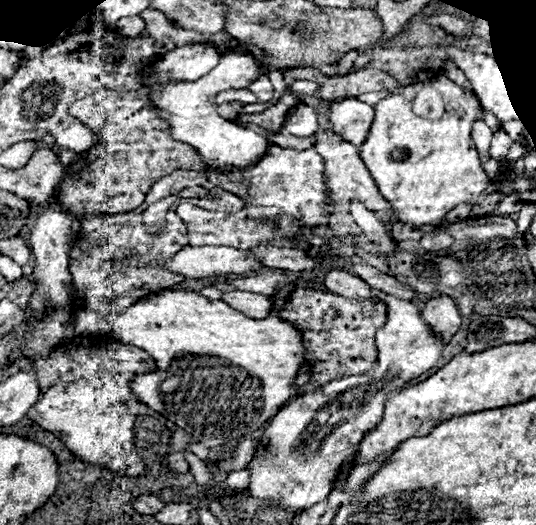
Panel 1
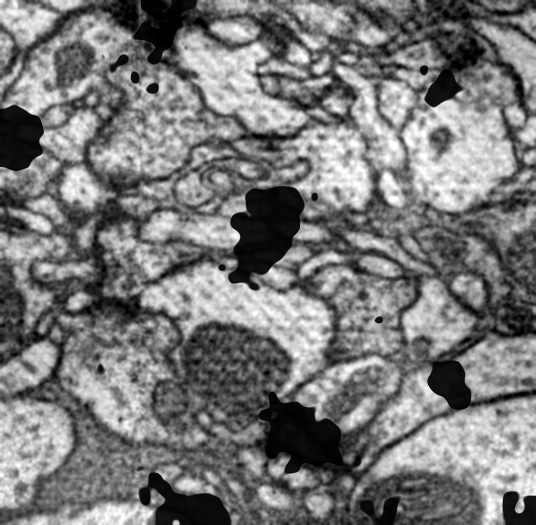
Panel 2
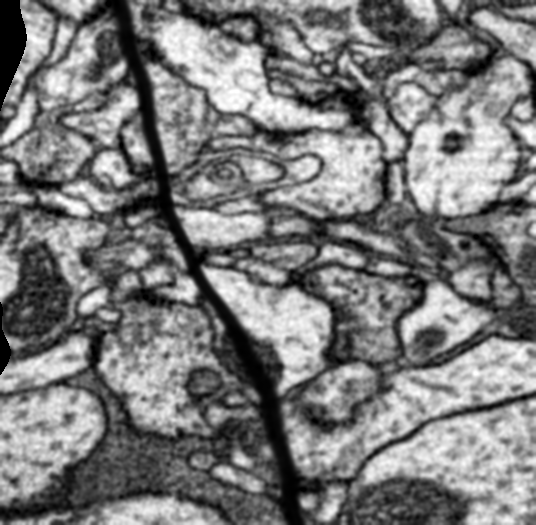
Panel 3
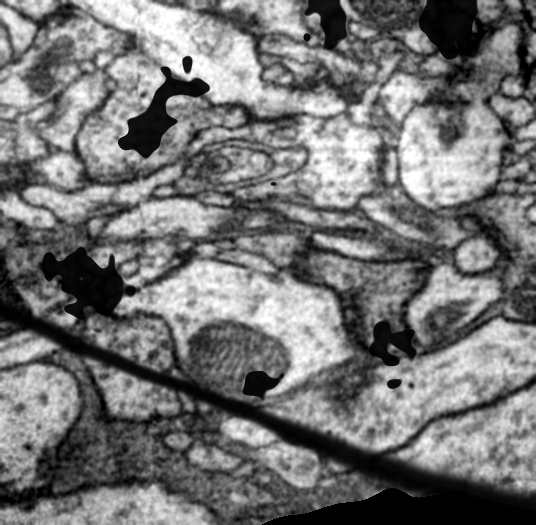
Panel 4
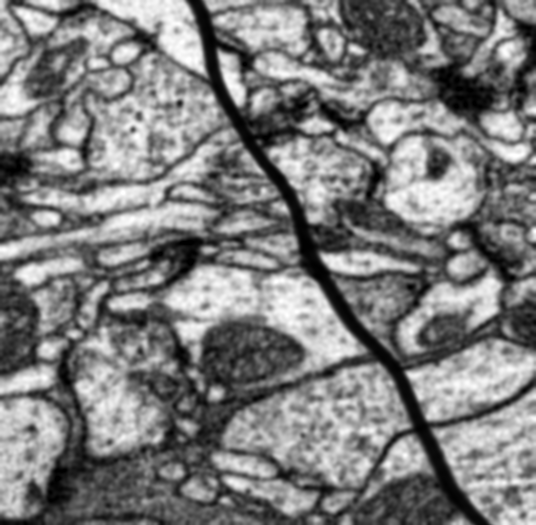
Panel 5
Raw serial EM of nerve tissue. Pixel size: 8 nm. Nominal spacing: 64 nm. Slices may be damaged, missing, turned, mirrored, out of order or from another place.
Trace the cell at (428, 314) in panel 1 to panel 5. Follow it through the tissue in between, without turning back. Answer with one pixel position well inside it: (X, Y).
(463, 266)

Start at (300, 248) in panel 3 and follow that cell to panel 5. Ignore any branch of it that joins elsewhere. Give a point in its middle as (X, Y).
(289, 248)

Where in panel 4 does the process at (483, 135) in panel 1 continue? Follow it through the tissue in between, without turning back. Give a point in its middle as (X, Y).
(512, 87)

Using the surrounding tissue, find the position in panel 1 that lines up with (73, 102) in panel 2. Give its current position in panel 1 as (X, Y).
(35, 140)

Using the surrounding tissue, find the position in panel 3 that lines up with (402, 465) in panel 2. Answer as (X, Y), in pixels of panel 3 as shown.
(399, 468)

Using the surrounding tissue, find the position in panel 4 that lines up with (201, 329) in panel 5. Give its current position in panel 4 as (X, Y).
(191, 330)

